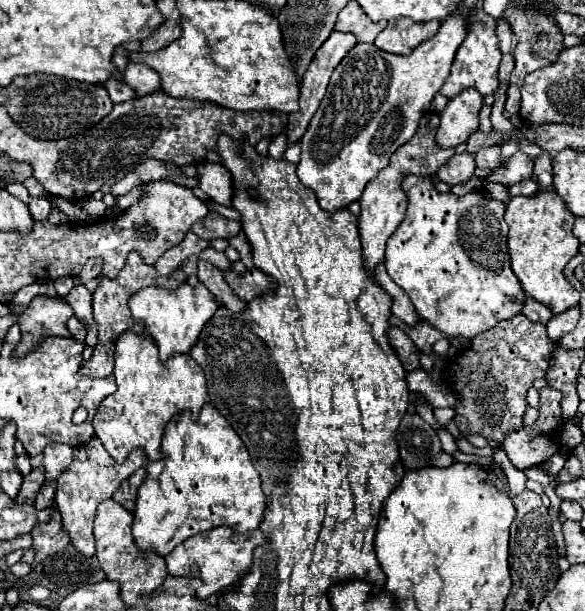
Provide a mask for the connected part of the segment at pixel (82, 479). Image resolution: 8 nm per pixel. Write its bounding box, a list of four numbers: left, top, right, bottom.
[55,448,147,556]

